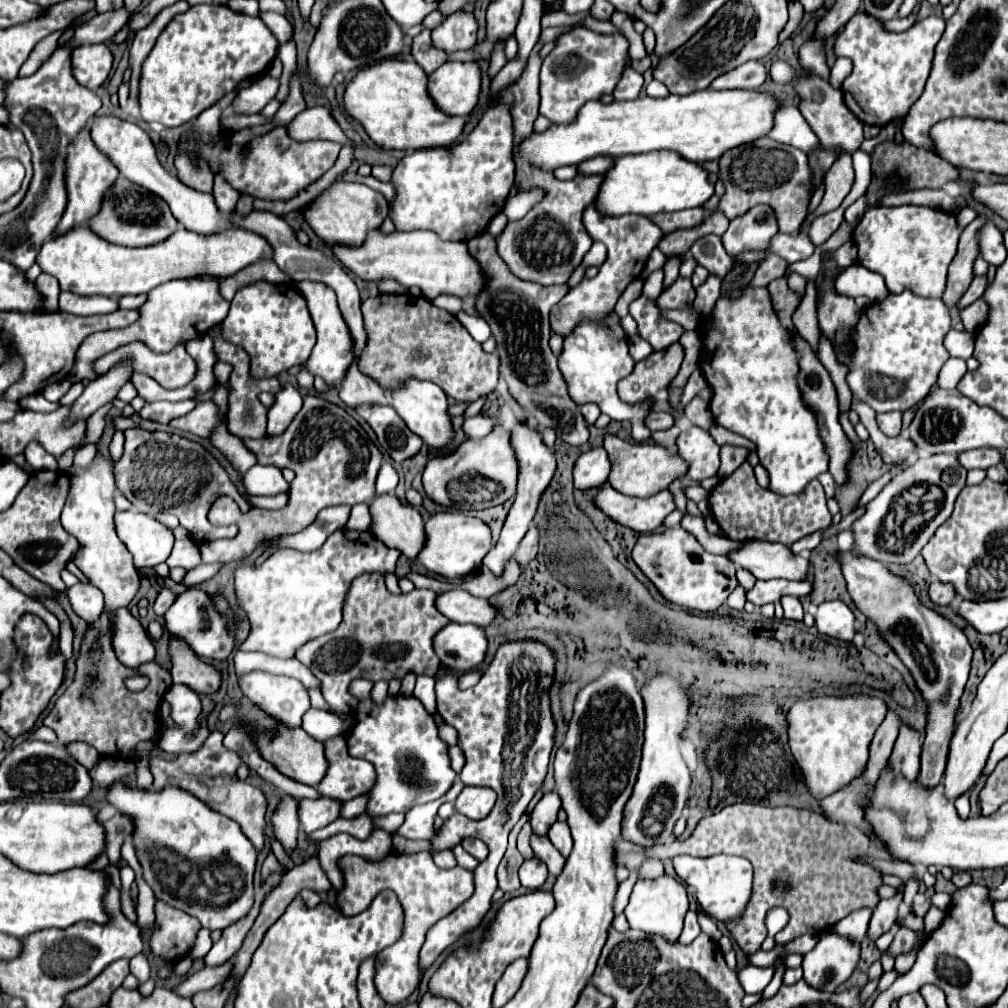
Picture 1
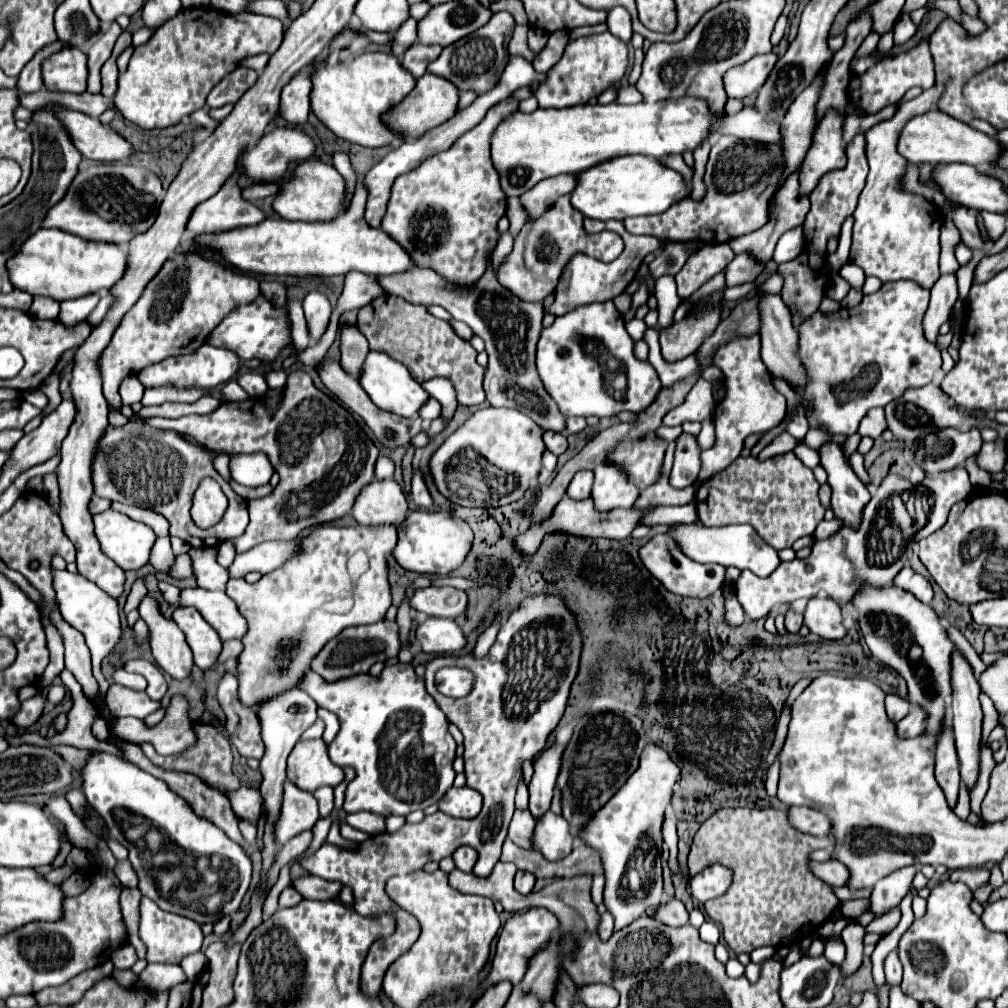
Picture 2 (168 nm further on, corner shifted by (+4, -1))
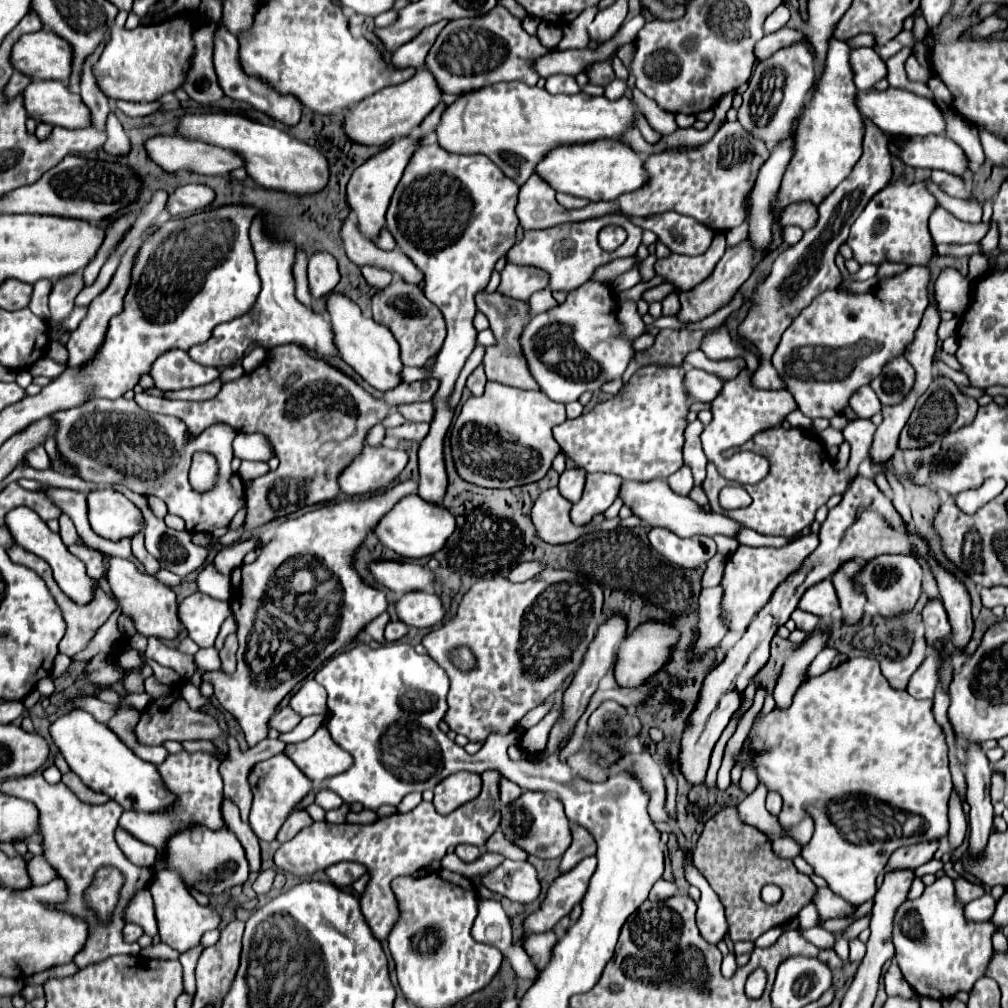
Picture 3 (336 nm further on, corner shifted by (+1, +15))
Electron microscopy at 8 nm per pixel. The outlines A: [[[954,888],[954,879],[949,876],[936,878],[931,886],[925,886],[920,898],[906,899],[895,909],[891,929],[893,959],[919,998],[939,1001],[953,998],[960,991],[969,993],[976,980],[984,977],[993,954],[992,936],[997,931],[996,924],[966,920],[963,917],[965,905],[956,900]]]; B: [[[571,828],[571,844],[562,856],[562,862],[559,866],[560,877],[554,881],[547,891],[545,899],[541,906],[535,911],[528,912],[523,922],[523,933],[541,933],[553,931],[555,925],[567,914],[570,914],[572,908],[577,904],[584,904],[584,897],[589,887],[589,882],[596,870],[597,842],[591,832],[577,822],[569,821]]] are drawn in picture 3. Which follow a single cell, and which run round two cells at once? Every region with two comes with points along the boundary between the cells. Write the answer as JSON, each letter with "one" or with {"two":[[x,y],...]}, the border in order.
{"A":"one","B":{"two":[[593,855],[584,857],[571,868],[561,873]]}}

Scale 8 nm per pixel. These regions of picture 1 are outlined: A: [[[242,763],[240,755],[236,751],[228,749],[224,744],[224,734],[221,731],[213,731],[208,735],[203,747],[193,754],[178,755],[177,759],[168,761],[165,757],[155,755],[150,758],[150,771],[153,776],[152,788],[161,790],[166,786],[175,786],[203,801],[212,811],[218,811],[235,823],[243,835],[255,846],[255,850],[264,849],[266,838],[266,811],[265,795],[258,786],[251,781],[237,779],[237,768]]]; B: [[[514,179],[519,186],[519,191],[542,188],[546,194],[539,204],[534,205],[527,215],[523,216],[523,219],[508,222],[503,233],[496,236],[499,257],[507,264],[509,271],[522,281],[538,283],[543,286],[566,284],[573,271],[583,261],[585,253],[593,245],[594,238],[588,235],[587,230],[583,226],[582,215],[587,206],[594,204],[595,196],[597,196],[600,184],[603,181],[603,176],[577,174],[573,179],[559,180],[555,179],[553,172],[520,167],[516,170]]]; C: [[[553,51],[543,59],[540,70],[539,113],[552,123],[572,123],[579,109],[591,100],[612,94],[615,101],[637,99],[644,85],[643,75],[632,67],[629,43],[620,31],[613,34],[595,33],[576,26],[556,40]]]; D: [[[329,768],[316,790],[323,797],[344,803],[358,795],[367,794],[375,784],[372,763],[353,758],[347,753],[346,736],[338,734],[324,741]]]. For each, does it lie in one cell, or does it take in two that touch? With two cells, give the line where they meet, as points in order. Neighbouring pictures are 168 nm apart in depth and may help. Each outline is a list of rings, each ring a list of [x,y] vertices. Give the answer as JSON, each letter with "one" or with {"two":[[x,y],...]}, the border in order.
{"A":"one","B":"one","C":{"two":[[629,59],[620,77],[612,94]]},"D":"one"}

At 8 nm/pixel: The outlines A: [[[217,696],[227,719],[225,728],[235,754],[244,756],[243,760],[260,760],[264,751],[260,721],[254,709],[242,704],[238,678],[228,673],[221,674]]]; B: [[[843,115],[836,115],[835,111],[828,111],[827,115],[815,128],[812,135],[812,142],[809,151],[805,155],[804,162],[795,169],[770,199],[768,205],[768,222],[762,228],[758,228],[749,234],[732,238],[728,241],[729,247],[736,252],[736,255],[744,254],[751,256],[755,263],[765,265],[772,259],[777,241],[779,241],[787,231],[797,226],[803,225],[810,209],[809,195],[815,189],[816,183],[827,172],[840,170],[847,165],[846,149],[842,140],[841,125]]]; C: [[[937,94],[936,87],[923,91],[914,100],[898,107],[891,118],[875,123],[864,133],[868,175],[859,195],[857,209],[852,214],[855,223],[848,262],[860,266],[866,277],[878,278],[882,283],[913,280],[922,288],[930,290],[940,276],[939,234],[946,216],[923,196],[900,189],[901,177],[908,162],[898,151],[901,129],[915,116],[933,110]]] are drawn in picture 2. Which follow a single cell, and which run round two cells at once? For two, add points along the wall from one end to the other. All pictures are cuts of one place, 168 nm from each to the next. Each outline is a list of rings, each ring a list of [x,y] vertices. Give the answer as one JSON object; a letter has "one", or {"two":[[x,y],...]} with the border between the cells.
{"A":"one","B":{"two":[[800,166],[800,191],[808,197]]},"C":"one"}

